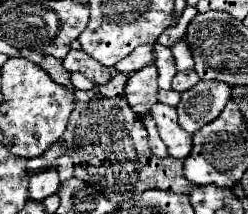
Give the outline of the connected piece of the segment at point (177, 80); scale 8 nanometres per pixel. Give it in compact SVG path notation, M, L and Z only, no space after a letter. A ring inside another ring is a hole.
M194 69L180 71L180 73L176 73L176 77L172 79L172 89L182 93L182 91L188 91L190 87L194 87L198 81L200 81L200 77L196 75L196 71L194 71Z

